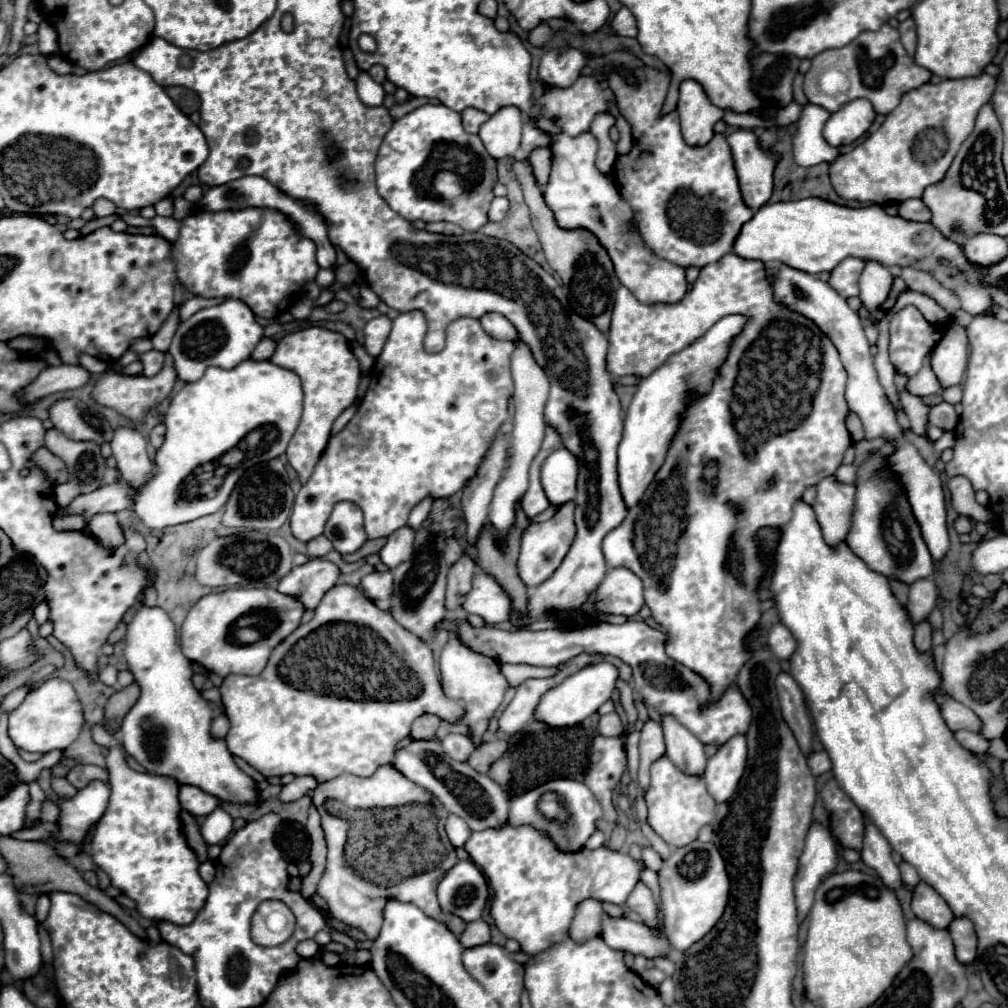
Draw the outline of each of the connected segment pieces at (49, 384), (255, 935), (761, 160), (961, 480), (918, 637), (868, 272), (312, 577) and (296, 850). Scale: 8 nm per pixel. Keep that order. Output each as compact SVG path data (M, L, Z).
M57 365L57 367L47 367L35 383L31 383L25 389L25 401L37 401L45 395L57 393L57 391L69 391L69 389L79 389L87 385L91 379L91 373L83 365Z
M263 901L251 919L251 939L271 947L285 943L296 927L295 917L283 901Z
M735 131L727 135L727 143L731 147L743 201L757 211L771 199L773 171L779 163L779 155L771 153L771 149L763 149L753 131Z
M951 477L947 481L947 487L951 491L951 505L959 515L969 515L973 521L993 521L989 509L975 501L975 491L967 477Z
M921 621L915 625L915 645L919 651L931 649L931 635L933 635L933 627L929 621Z
M869 261L865 263L865 269L859 279L859 289L861 289L859 297L871 315L877 315L881 311L881 305L889 297L891 285L893 285L893 275L889 273L887 267Z
M309 559L305 565L295 567L285 579L279 583L279 591L285 595L293 595L301 599L305 609L315 609L321 597L337 585L341 571L329 559Z
M283 821L281 827L277 829L275 841L277 841L283 857L289 863L299 865L309 857L309 849L311 849L309 833L305 831L303 825L299 825L295 821Z

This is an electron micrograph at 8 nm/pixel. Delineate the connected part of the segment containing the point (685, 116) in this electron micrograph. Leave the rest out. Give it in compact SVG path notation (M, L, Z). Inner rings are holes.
M693 79L681 83L677 113L681 119L683 139L691 147L707 145L713 139L713 125L723 117L723 109L715 107L703 87Z

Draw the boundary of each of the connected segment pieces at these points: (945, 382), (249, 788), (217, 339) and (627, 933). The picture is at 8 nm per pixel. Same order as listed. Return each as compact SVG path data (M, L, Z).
M949 323L939 345L933 351L933 371L943 387L959 385L967 367L967 335L957 323Z
M141 605L135 611L131 623L127 625L123 655L129 663L129 671L133 673L135 683L141 687L139 701L131 707L131 711L125 715L123 725L121 725L121 741L127 749L127 753L131 757L135 757L137 763L141 763L147 769L147 773L167 775L167 777L177 779L181 785L201 787L203 791L215 795L217 799L233 801L233 803L253 803L253 801L257 801L257 789L255 789L253 779L249 779L235 765L233 755L229 753L225 741L213 739L209 735L211 707L191 683L191 677L193 677L191 661L185 659L185 655L181 653L181 647L177 645L175 625L163 609Z
M227 299L219 305L207 307L183 321L171 341L169 353L175 359L175 369L181 381L193 383L203 377L205 369L215 365L221 369L233 369L247 357L251 357L255 345L263 339L263 327L257 323L253 311L241 299Z
M603 915L601 937L613 949L643 955L647 959L667 957L671 949L665 935L649 931L649 927L645 927L641 921L633 921L631 917Z

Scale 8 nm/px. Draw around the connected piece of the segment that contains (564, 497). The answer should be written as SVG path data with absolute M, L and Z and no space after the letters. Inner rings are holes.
M565 447L555 449L541 465L541 485L547 499L553 505L563 505L575 499L577 481L577 459L565 451Z

